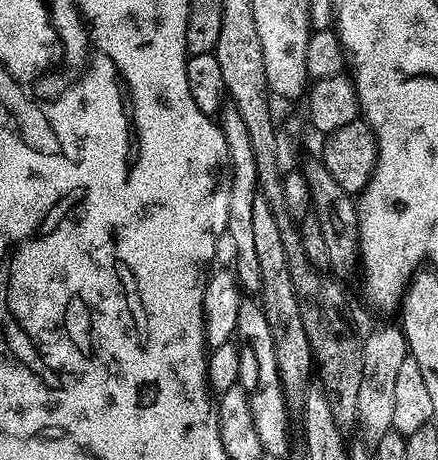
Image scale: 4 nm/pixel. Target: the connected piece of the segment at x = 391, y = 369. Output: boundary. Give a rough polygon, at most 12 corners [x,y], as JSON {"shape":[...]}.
{"shape":[[400,325],[364,335],[357,426],[366,443],[393,429],[409,345]]}

